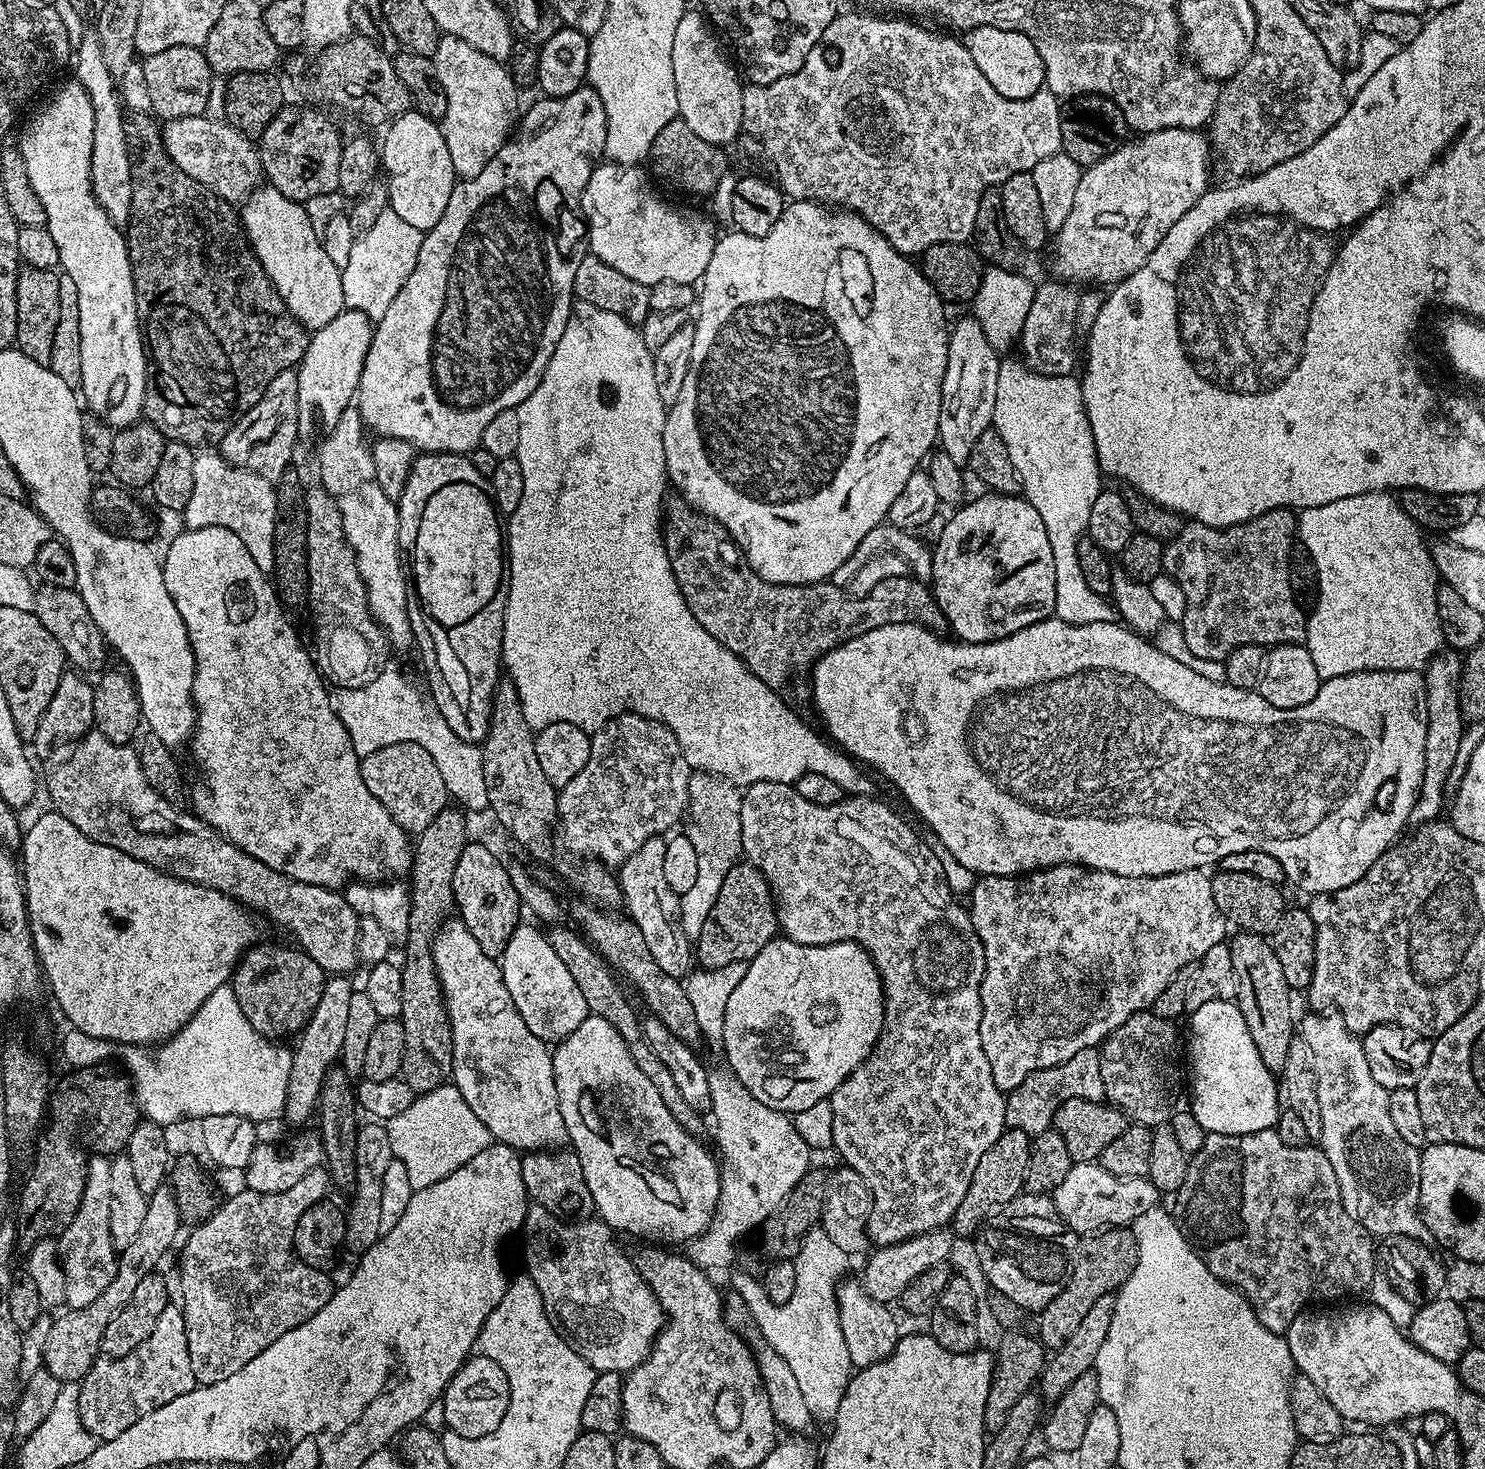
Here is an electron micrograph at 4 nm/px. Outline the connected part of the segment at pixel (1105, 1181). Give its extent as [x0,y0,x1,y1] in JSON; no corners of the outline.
[1051,1162,1158,1234]

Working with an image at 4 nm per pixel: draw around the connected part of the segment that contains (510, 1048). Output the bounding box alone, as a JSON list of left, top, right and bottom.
[432,918,568,1154]

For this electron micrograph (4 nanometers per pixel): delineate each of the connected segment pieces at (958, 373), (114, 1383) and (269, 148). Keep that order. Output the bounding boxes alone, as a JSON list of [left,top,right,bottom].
[[938,314,1001,466],[78,1302,198,1442],[258,103,342,201]]

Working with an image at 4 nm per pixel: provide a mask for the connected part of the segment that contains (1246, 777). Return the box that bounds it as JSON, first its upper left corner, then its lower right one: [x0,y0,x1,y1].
[810,618,1428,894]

